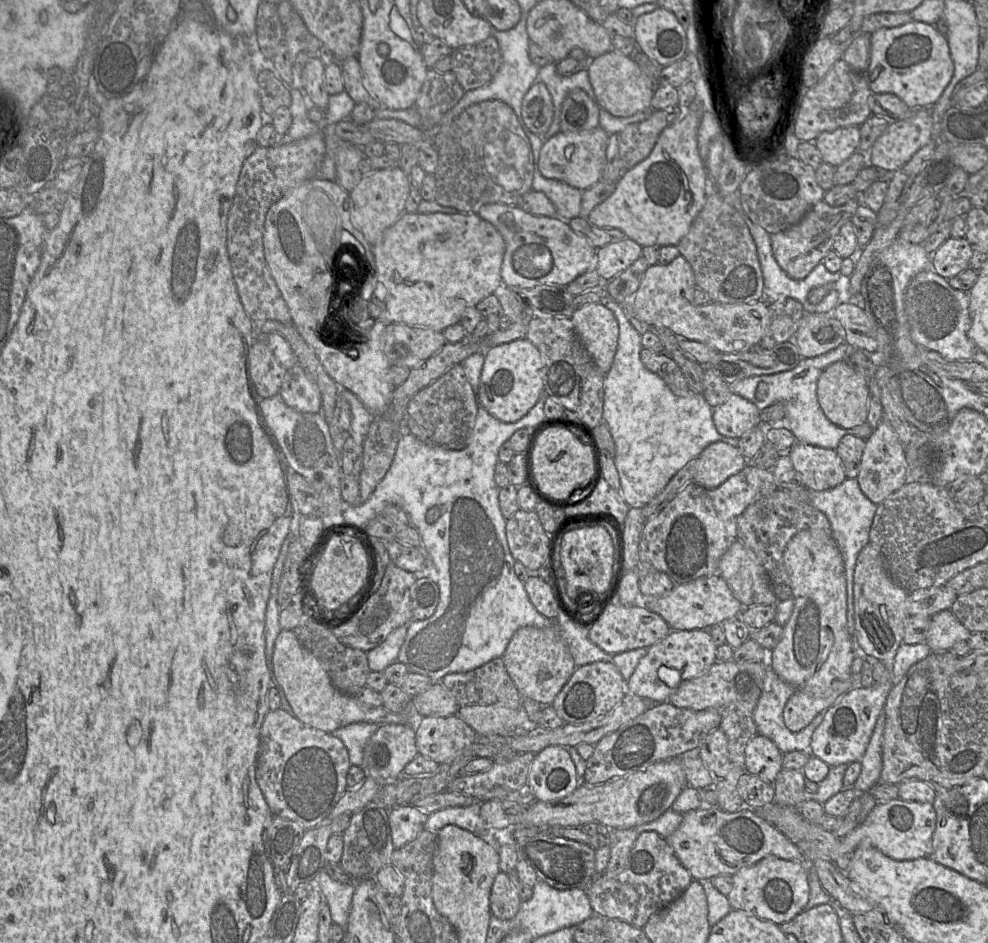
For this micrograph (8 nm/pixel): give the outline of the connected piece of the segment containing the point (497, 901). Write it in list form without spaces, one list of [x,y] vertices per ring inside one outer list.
[[[499,872],[490,893],[490,911],[500,920],[511,920],[518,913],[521,900],[507,873]]]

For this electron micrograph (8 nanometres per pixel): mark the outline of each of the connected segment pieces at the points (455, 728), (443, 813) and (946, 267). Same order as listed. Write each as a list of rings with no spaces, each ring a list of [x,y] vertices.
[[[457,714],[421,717],[415,725],[415,734],[418,753],[440,765],[452,760],[479,738]]]
[[[481,803],[467,807],[448,807],[431,813],[424,825],[424,830],[438,833],[446,825],[456,825],[475,834],[488,828],[480,814]]]
[[[948,238],[930,257],[930,268],[949,279],[970,268],[972,245],[964,238]]]

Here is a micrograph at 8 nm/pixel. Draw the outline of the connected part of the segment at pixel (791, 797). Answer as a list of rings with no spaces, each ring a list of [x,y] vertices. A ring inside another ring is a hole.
[[[782,768],[773,785],[778,804],[798,807],[807,798],[802,770]]]

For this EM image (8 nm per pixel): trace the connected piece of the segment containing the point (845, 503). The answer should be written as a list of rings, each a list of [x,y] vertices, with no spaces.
[[[846,478],[841,484],[831,489],[823,491],[810,490],[808,501],[828,518],[832,528],[832,537],[842,554],[847,590],[847,628],[851,638],[855,641],[854,571],[860,551],[869,542],[869,532],[877,505],[862,492],[856,478]]]

